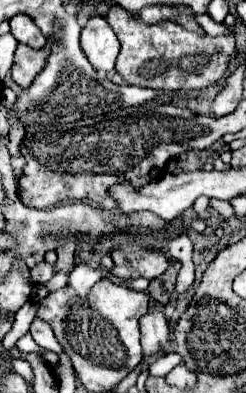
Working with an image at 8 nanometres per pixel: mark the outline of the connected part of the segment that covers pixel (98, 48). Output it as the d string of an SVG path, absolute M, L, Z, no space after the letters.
M94 16L88 20L80 36L80 46L94 70L102 74L114 70L114 62L120 52L120 42L102 16Z

